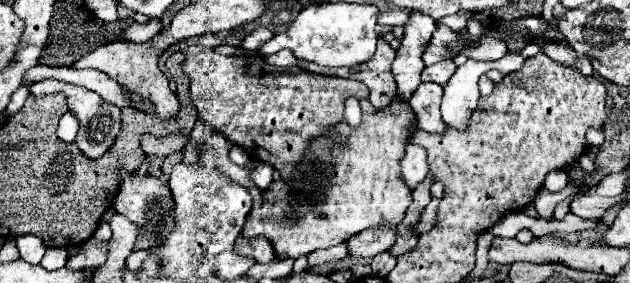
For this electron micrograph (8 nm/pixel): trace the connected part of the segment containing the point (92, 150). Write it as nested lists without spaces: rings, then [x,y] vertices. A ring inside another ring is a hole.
[[[42,80],[42,82],[34,82],[32,84],[32,94],[36,96],[44,96],[44,94],[54,94],[54,92],[62,92],[66,96],[68,102],[68,110],[78,118],[80,122],[80,130],[76,136],[76,144],[80,148],[80,152],[88,158],[88,160],[96,160],[100,158],[104,152],[110,150],[110,146],[116,140],[116,134],[120,130],[120,108],[102,100],[100,96],[96,96],[96,92],[84,88],[84,86],[76,86],[76,84],[68,84],[68,82],[58,82],[58,80]]]

